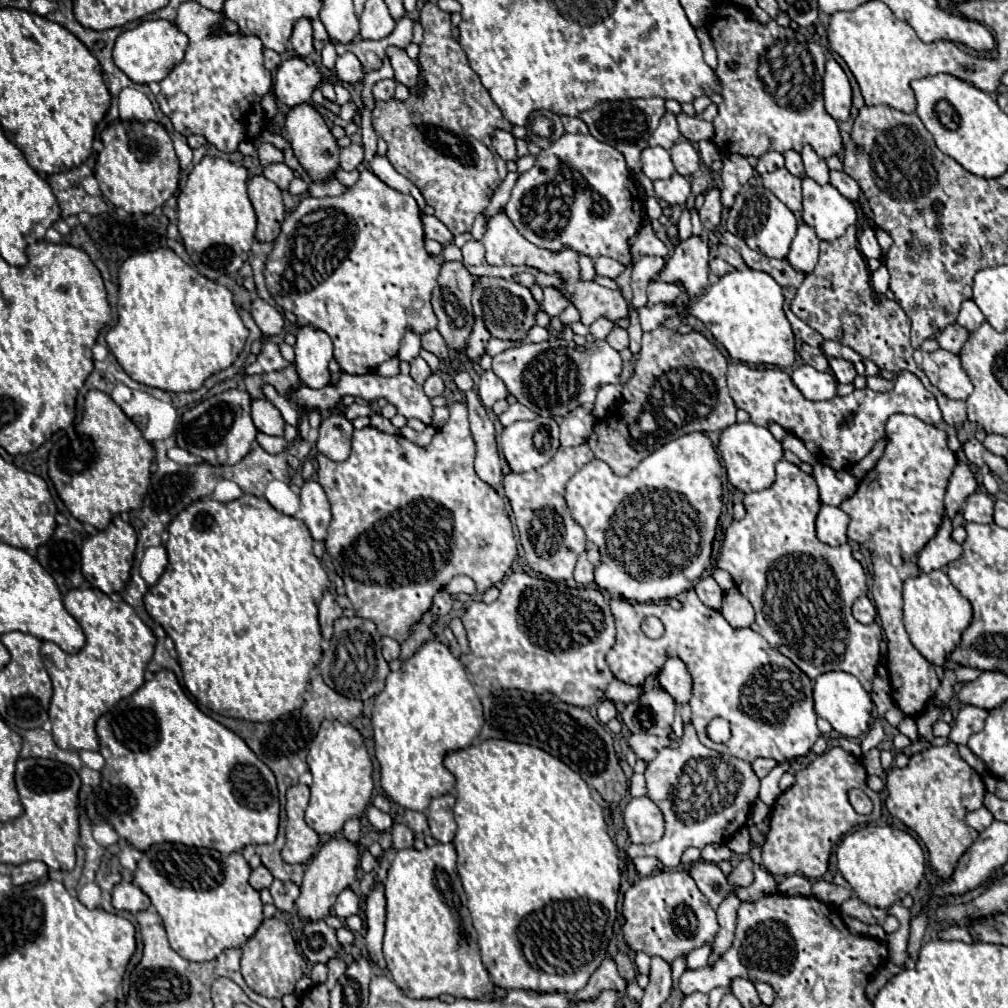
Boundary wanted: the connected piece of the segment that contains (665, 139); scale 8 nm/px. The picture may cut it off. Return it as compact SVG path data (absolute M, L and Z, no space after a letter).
M666 112L660 118L660 126L652 132L648 146L660 146L660 148L670 150L678 140L680 140L680 130L676 124L676 116L672 112Z

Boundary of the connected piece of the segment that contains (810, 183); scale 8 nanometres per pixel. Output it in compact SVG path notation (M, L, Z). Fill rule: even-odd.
M812 178L802 180L804 212L802 220L816 228L820 240L840 238L848 226L856 224L856 208L832 184L816 184Z

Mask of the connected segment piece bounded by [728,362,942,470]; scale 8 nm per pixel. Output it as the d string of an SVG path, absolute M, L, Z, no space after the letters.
M734 362L728 366L728 390L736 408L746 410L754 424L780 424L784 430L796 434L804 442L804 446L816 456L818 462L834 470L848 470L854 466L854 462L860 462L882 438L886 420L892 414L910 414L926 424L942 422L936 398L910 372L900 372L896 376L894 388L888 392L874 392L870 388L862 388L854 390L850 396L834 396L826 402L812 402L806 400L802 392L794 386L790 374L778 368L758 370L750 368L744 362Z

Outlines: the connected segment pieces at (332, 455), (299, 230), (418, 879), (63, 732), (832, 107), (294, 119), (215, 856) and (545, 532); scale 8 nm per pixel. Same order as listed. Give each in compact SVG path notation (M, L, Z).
M328 414L320 424L320 436L316 448L330 460L346 460L352 452L352 422L344 414Z
M362 170L360 180L352 188L348 188L346 194L340 194L336 198L314 198L314 196L304 198L298 204L298 208L294 208L286 216L286 220L282 222L282 234L278 236L274 250L266 260L266 270L264 270L266 288L272 294L276 306L280 306L282 310L288 310L296 316L296 328L304 328L304 324L312 324L312 328L320 328L322 332L326 332L332 338L334 358L340 364L340 370L348 372L348 374L356 374L356 376L364 376L368 372L374 372L382 362L396 356L406 328L414 328L418 334L424 334L424 332L436 328L438 320L432 312L430 298L432 298L432 288L436 288L438 274L440 274L440 264L424 248L424 230L422 230L422 220L420 220L416 200L410 194L402 194L402 192L386 186L370 170Z
M434 844L424 850L404 848L396 852L396 858L388 870L384 882L386 888L386 936L384 958L394 982L412 998L438 998L440 994L452 994L454 998L482 1000L490 988L490 976L480 960L480 948L476 942L476 930L464 898L460 876L456 874L456 850L452 844Z
M86 588L86 590L70 590L64 598L66 610L78 620L78 624L84 630L86 646L78 654L68 654L62 648L58 648L54 642L42 642L42 660L48 670L48 676L54 686L52 702L50 702L50 722L52 722L52 736L56 744L64 750L98 750L98 736L96 736L96 720L110 710L116 702L122 698L132 696L132 692L140 690L144 684L144 670L146 664L152 658L156 636L152 630L138 618L132 606L126 602L112 602L104 592L98 588Z
M836 60L826 62L824 92L822 94L824 94L826 112L836 122L848 120L850 106L852 106L852 88L850 88L850 82L848 82L842 66Z
M300 104L292 108L286 116L284 130L288 134L286 138L294 150L294 156L298 158L300 166L306 170L312 182L326 182L334 178L334 172L340 168L340 146L312 104Z
M168 842L148 848L134 872L134 884L148 894L164 920L170 946L194 962L214 960L228 948L240 948L262 924L264 904L248 878L250 864L240 852L226 858L216 850Z
M586 444L564 448L560 446L554 458L538 468L524 474L508 474L504 476L504 492L512 504L516 526L520 532L520 544L526 552L526 558L532 566L532 570L540 572L542 576L558 582L572 578L574 564L580 556L580 552L586 550L586 536L584 528L572 520L572 514L568 512L568 504L564 500L564 488L568 480L584 468L594 458L592 450Z

